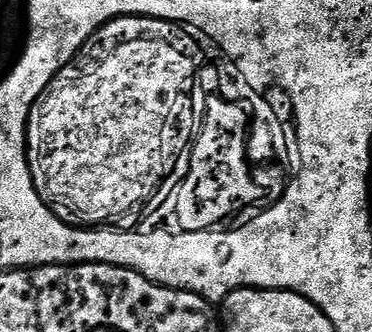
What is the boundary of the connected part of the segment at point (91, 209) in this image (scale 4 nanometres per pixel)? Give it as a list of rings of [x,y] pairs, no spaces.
[[[117,17],[116,20],[103,25],[93,37],[87,38],[79,46],[78,52],[57,73],[56,78],[48,84],[48,91],[40,98],[28,123],[28,166],[34,187],[38,195],[52,209],[53,215],[62,219],[67,225],[77,227],[108,227],[114,215],[121,217],[121,226],[128,227],[132,219],[126,215],[136,207],[154,204],[163,206],[184,181],[190,167],[192,146],[196,133],[196,72],[202,62],[202,50],[198,42],[184,33],[181,26],[160,21],[156,17]]]

